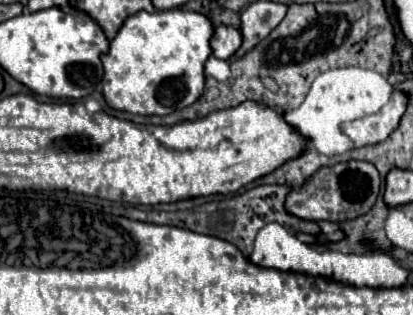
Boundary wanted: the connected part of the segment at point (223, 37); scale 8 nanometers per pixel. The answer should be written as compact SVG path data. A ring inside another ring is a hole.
M219 25L215 29L215 35L211 39L211 47L213 47L213 55L217 59L229 59L235 55L235 51L239 49L239 45L243 43L243 37L239 33L239 29L235 27L225 27L225 25Z

